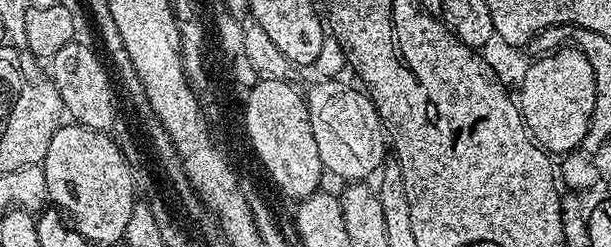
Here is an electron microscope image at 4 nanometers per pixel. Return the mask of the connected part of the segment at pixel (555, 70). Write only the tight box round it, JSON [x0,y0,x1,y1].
[518,47,595,156]

